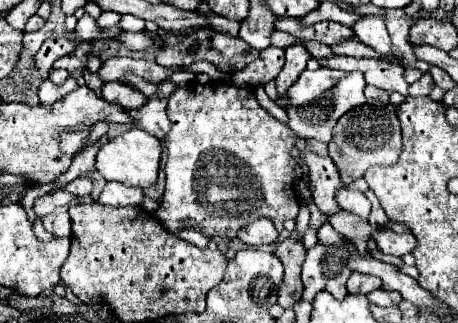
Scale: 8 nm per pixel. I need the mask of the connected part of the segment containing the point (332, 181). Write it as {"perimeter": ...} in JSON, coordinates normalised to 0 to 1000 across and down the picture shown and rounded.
{"perimeter":[[[675,464],[657,471],[666,520],[675,526],[675,582],[683,601],[683,625],[692,632],[697,656],[714,675],[740,656],[740,632],[731,625],[731,594],[749,582],[740,557],[740,533],[723,489],[701,489]]]}

